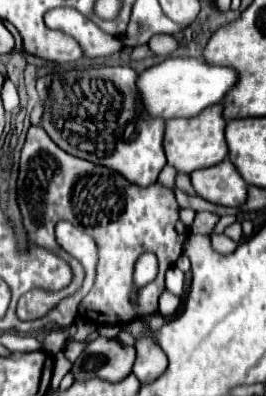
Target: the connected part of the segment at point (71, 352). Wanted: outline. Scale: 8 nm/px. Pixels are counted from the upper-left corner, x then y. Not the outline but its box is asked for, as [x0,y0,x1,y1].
[63,333,97,361]

